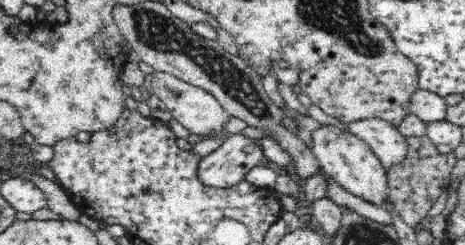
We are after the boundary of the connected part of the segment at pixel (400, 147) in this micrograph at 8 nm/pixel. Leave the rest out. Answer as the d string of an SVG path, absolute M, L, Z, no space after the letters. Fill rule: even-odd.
M376 117L350 122L346 126L368 144L386 171L406 159L409 152L407 138L392 123Z

